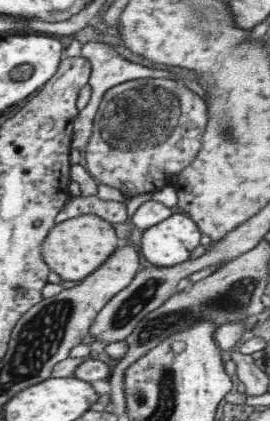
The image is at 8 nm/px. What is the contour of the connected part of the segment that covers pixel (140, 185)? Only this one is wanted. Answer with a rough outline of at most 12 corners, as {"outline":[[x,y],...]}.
{"outline":[[181,81],[102,95],[84,167],[125,197],[200,150],[206,106]]}

